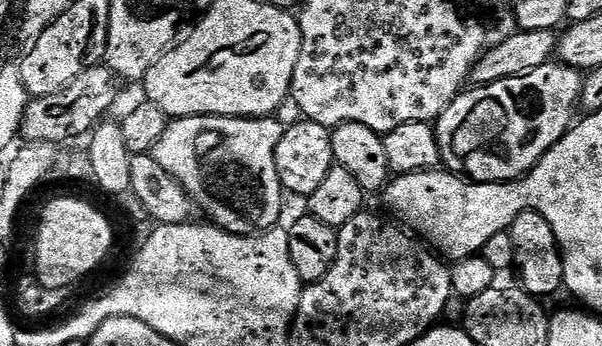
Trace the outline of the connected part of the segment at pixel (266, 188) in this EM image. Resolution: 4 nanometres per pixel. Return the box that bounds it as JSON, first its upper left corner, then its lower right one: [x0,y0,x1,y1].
[154,114,283,234]

